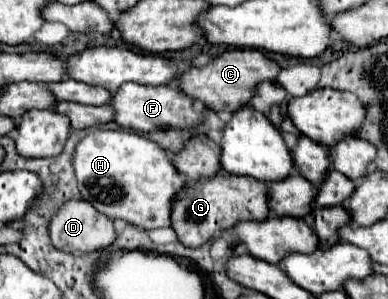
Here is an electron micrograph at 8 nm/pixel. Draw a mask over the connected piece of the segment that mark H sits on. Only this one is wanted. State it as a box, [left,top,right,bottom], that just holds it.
[72,129,186,229]

